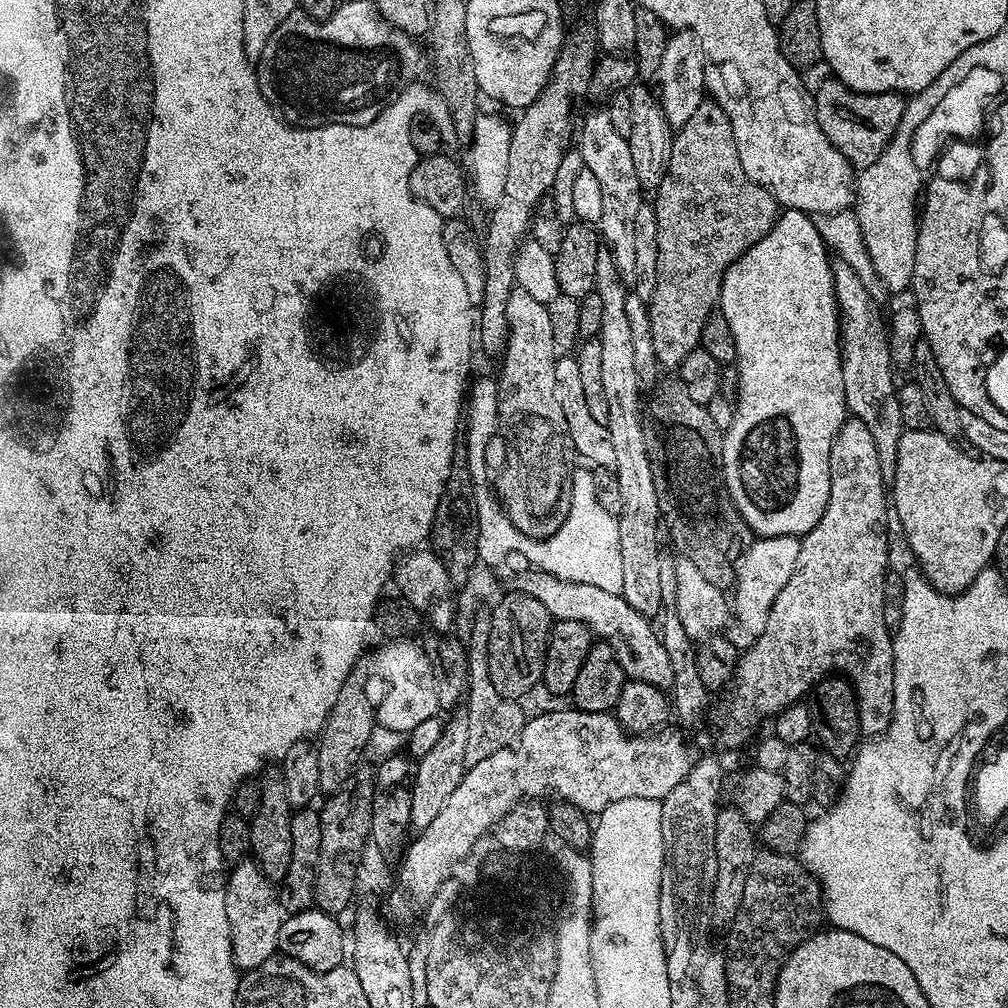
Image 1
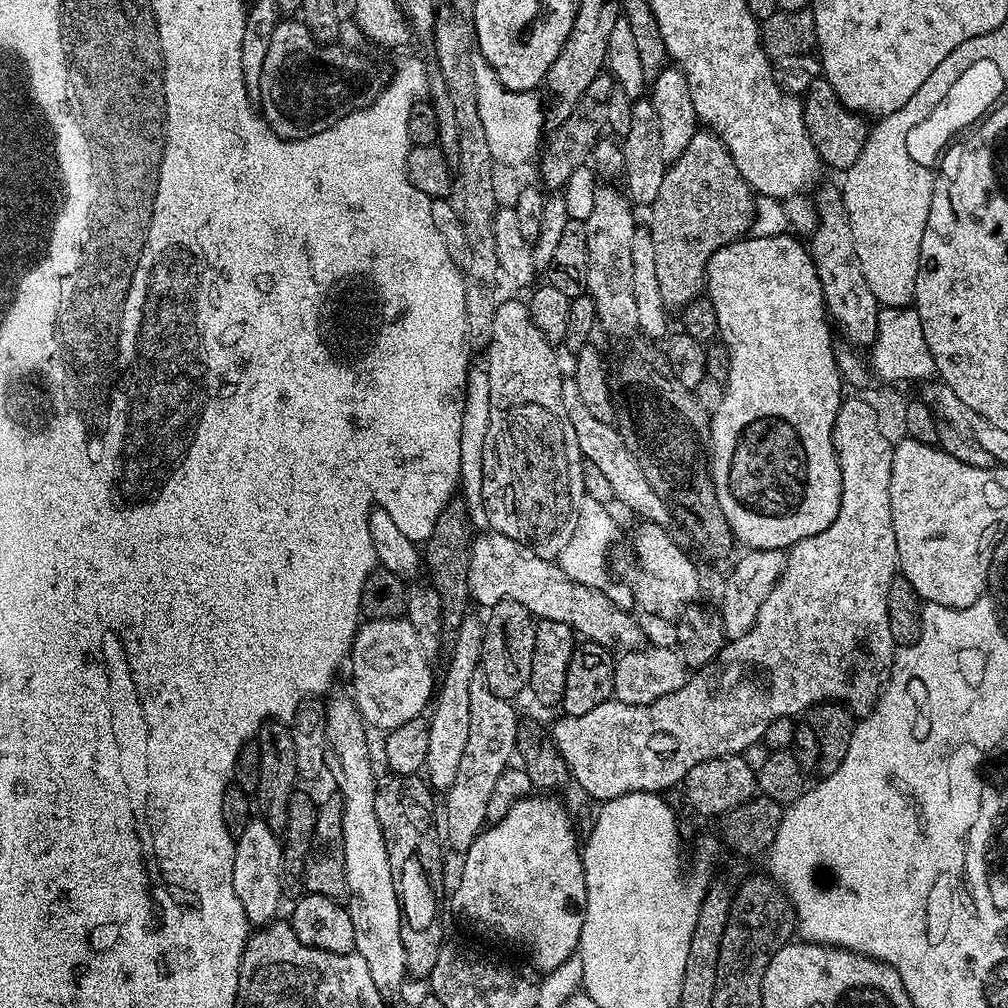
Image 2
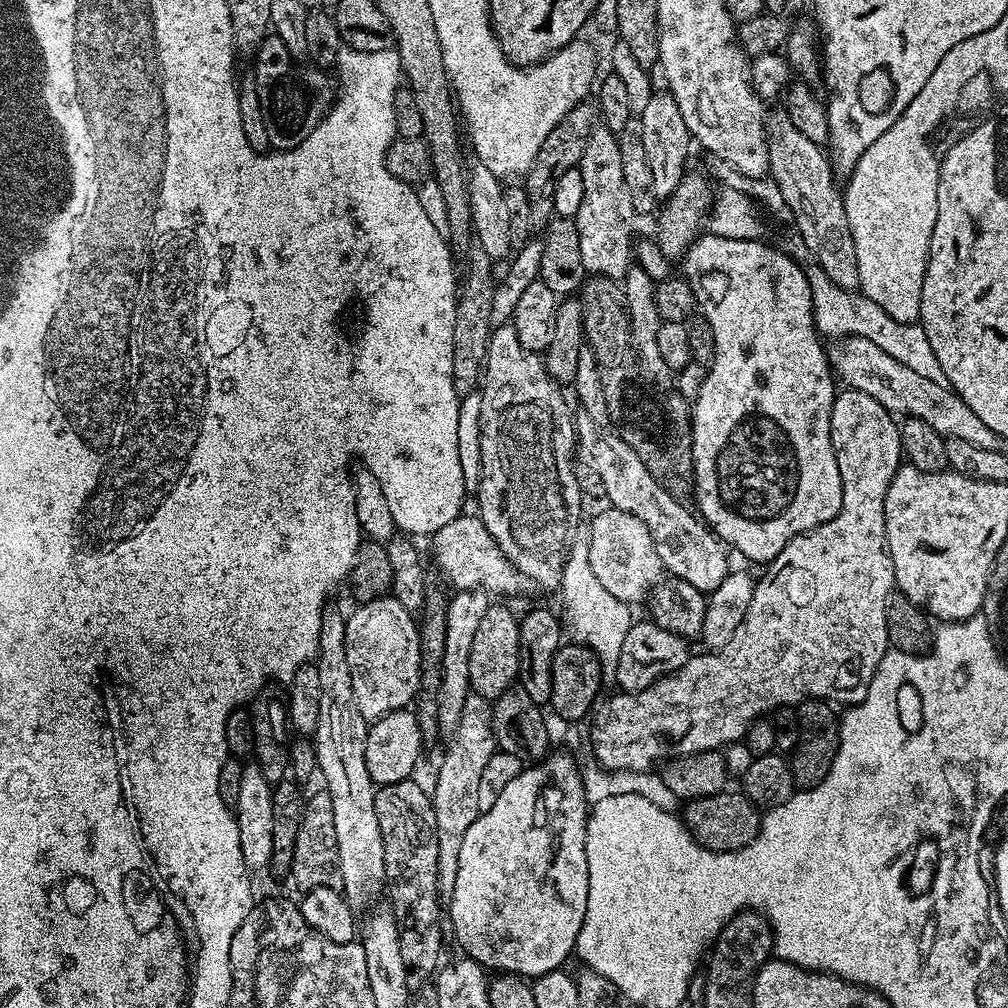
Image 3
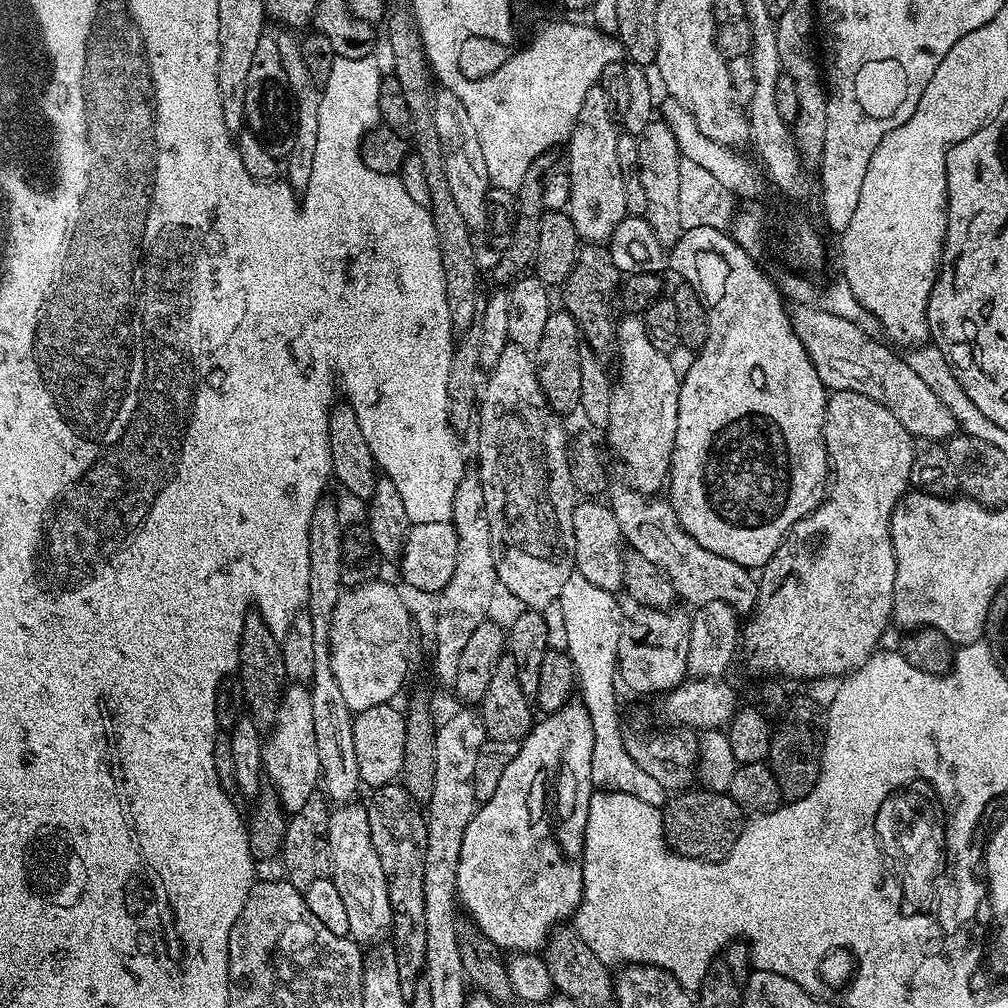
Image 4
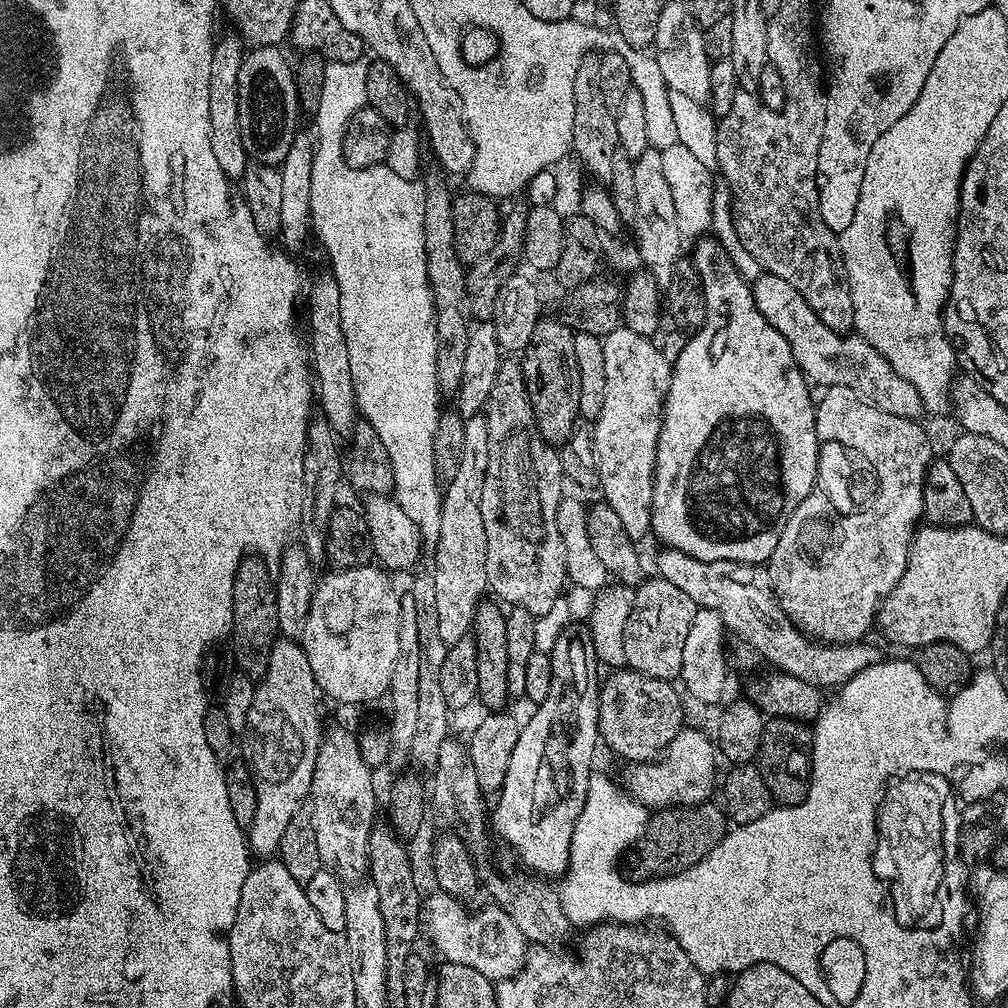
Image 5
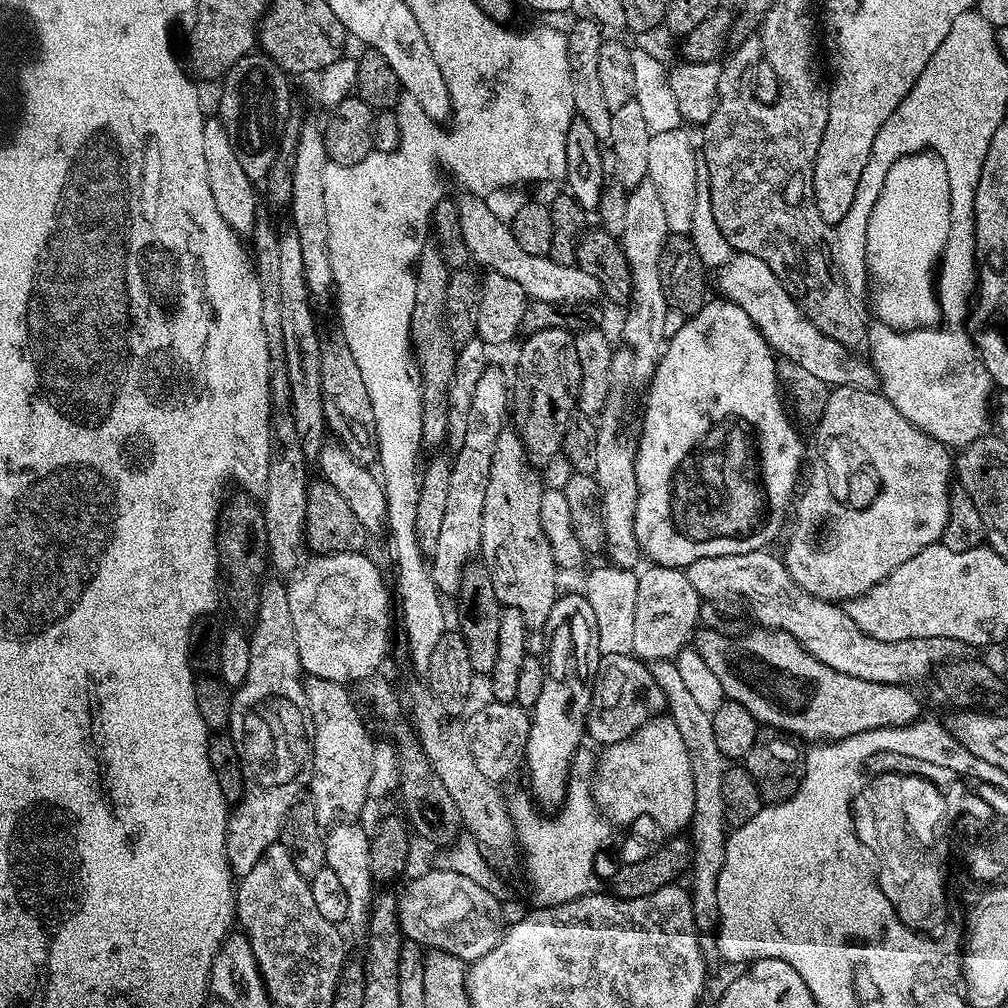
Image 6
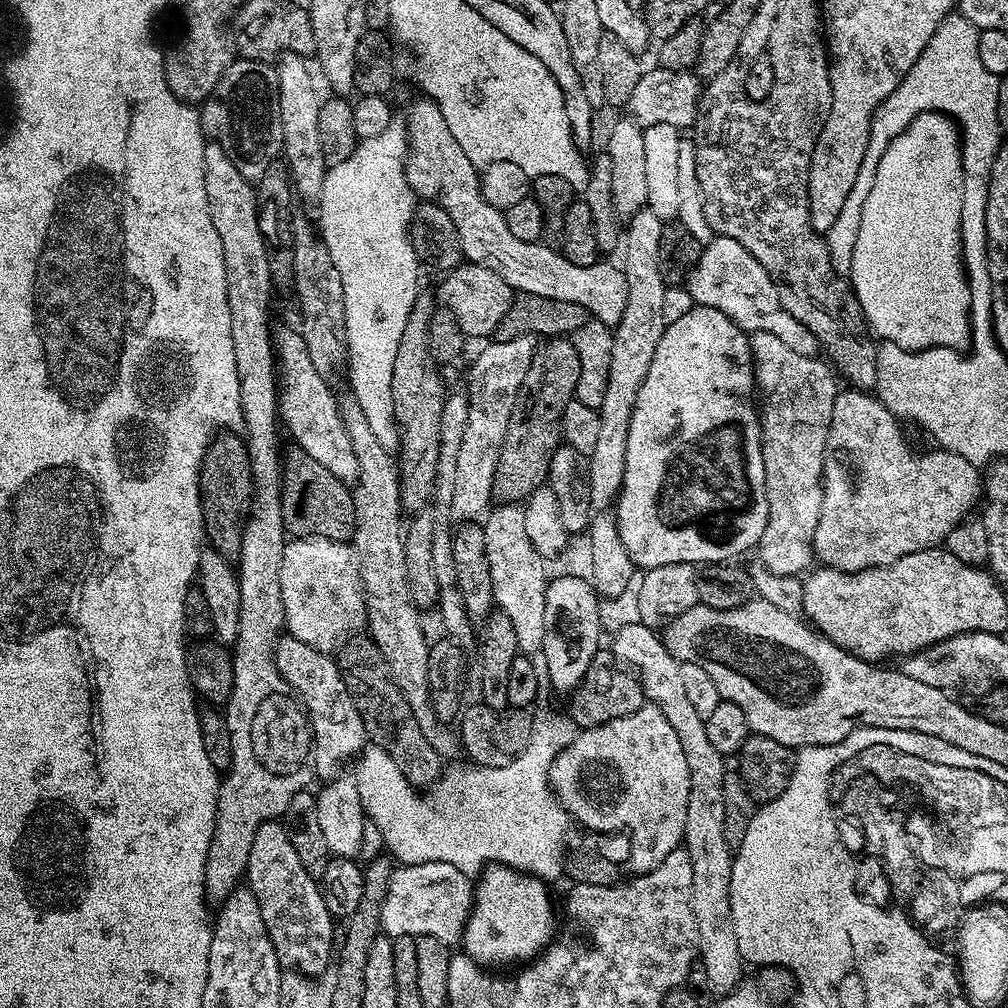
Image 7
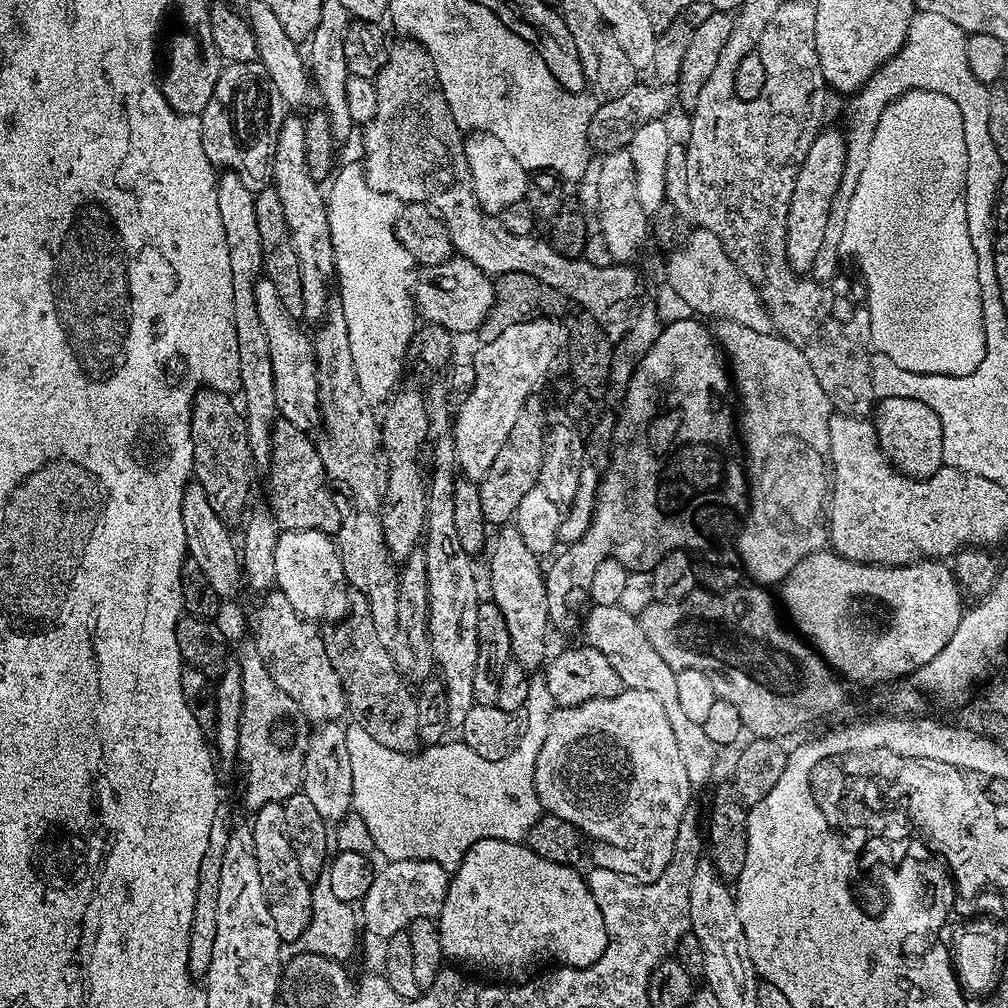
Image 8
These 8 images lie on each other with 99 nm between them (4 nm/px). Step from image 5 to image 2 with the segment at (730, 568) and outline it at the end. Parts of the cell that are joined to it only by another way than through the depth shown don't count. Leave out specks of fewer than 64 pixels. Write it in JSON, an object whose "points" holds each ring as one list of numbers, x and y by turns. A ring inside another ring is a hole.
{"points":[[565,379,562,386,562,402,566,406,566,414,570,414,570,422,574,426,574,438,578,438,580,453,587,463,598,466,598,470,606,474,610,486,614,486,616,500,624,503,628,508,637,508,640,512,646,511,647,508,661,507,662,502,658,494,654,494,650,482,646,482,646,474,642,474,642,466,638,466,634,454,630,454,626,442,622,442,619,428,602,422,594,418,594,414,590,414,586,402,582,402,581,396,578,395,575,379]]}

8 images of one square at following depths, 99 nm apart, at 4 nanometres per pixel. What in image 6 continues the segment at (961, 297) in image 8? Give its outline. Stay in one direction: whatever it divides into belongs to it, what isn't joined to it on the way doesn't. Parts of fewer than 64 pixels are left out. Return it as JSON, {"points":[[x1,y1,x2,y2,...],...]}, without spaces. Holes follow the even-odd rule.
{"points":[[922,151,911,152,909,156,898,158,898,162,894,162,894,166,890,166,890,170,886,174,886,178,882,182,882,190,878,194,878,202,874,202,874,210,870,210,870,222,866,226,866,262,868,263,868,274,871,283,876,284,876,293,872,296,872,308,876,311,876,316,881,320,885,329,897,328,900,332,913,332,919,328,941,328,942,330,952,330,953,324,947,321,944,313,940,311,940,298,936,295,936,280,934,273,938,268,938,261,944,254,944,247,948,241,950,230,950,178,946,174,946,166,942,162,942,158,937,156,935,152]]}

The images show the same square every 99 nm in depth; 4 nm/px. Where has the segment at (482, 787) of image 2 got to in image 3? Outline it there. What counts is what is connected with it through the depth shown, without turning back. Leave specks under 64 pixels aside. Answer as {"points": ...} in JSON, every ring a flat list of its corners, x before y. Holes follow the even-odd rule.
{"points":[[469,694,462,706,462,714,458,717,458,726,447,737,448,749,440,760,440,769,436,772,436,785,430,788,434,822,438,834,438,890,441,897,451,896,454,890,454,878,458,878,458,853,462,851,462,838,466,838,466,830,470,830,470,822,480,815,478,810,478,782,482,778,482,769,496,751,496,739,492,729,492,705,485,696]]}

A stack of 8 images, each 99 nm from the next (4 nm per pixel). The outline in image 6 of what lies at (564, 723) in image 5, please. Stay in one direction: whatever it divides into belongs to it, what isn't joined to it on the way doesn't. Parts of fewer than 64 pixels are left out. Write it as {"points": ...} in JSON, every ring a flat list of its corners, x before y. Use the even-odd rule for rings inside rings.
{"points":[[579,591,569,596,557,595,546,632,549,632,546,675,542,695,530,712,532,725,524,754,531,795,541,805,559,806,568,795,571,764,577,759,578,749,586,736,586,717,592,707,594,669,598,664,598,623,586,596]]}

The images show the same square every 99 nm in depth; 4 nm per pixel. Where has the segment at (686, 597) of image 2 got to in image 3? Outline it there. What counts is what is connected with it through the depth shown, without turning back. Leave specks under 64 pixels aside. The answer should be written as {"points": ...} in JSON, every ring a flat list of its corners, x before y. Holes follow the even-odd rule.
{"points":[[611,506,605,509,605,512,593,518,586,533,590,570,594,570,598,582,602,582,602,587,614,594,614,598,629,606,643,605,665,575,658,550,654,550,650,530,646,530,646,526,634,518,634,514,626,514]]}

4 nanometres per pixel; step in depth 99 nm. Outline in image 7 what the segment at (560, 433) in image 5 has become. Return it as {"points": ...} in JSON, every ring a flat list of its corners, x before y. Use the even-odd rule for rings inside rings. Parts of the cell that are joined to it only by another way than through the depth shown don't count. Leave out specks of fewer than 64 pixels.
{"points":[[562,336,545,339,536,349,530,362,530,370,526,370,526,378,522,378,522,386,518,390,518,398,510,414,510,426,506,426,506,438,500,447,498,466,494,470,492,495,497,501,505,504,524,502,530,494,534,494,534,490,545,487,552,456,562,443,560,435,562,410,566,410,566,402,574,399,577,386,578,350,574,350,571,339]]}

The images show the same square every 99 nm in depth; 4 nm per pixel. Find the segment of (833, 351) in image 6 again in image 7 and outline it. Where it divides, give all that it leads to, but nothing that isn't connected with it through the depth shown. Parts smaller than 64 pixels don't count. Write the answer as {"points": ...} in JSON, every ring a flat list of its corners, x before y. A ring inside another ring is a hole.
{"points":[[713,235,712,240,703,245,698,262,687,276,686,287,692,296,693,305,722,310,722,314,729,316,749,334,775,334,781,342,790,346,790,350,798,350,800,354,807,356,817,355,818,345,814,334,810,334,810,330,806,330,806,326,802,326,802,322,798,322,798,318,794,318,794,314,790,314,790,310,782,306,776,283,772,281,762,262,758,262,758,258,754,258,754,254,750,254,750,250,742,246,742,242]]}

